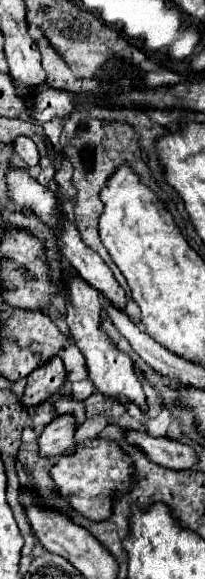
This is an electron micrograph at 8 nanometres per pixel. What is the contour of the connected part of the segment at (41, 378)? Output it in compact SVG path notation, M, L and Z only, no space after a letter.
M52 356L48 362L38 366L34 372L28 374L26 392L22 396L22 402L26 406L38 406L46 402L52 394L60 390L60 386L66 382L68 372L64 368L64 362L60 356Z

